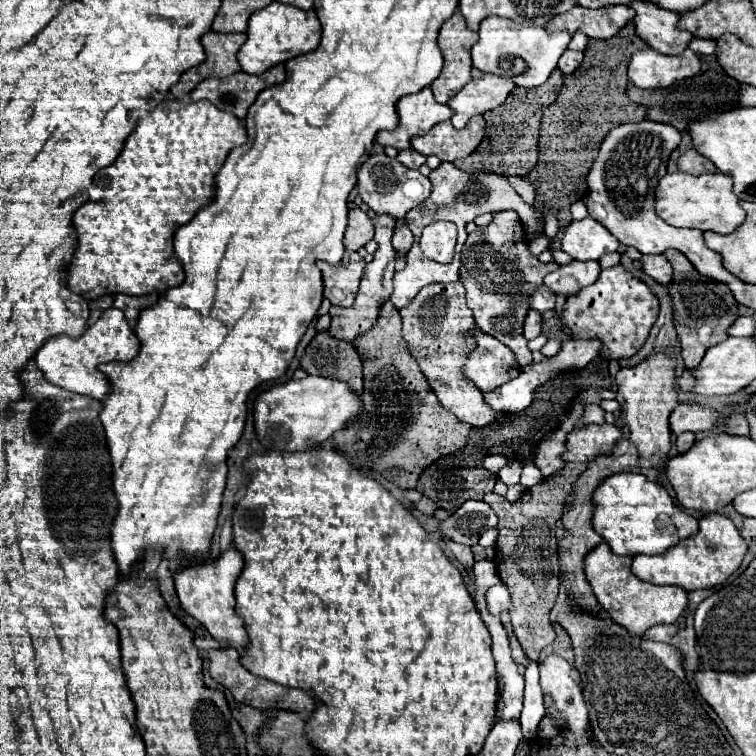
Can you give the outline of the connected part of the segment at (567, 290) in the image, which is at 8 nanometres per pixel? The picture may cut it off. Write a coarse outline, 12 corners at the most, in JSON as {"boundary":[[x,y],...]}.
{"boundary":[[572,261],[544,277],[556,295],[574,295],[598,279],[598,261]]}

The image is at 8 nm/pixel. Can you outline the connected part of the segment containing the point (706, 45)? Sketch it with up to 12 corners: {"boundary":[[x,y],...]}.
{"boundary":[[712,39],[690,41],[688,49],[696,55],[714,55],[716,43]]}

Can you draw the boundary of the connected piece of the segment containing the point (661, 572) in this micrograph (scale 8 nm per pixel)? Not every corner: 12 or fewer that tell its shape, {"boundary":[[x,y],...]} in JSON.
{"boundary":[[720,513],[658,557],[636,555],[632,573],[684,591],[722,585],[748,545]]}

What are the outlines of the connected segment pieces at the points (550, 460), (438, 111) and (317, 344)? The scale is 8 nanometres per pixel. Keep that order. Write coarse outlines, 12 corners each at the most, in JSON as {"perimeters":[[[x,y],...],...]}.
{"perimeters":[[[564,431],[540,441],[534,465],[550,477],[562,469]],[[430,87],[398,101],[400,123],[376,141],[398,151],[452,117]],[[328,331],[300,359],[308,375],[340,379],[362,393],[362,361]]]}

